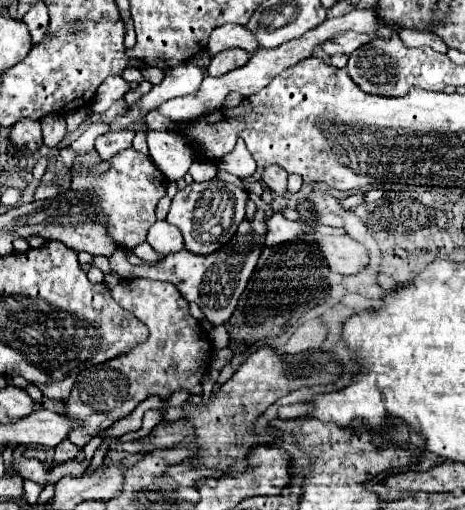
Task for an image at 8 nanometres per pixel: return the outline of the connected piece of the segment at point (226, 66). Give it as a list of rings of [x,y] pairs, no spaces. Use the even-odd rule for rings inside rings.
[[[230,47],[220,51],[218,55],[214,55],[210,67],[208,67],[208,75],[212,77],[220,77],[228,71],[232,71],[234,67],[242,67],[242,63],[246,63],[250,59],[250,53],[240,49],[240,47]]]

